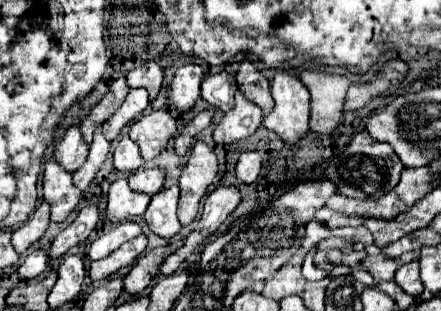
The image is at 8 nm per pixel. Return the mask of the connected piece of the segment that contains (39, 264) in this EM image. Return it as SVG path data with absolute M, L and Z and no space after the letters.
M32 250L28 256L24 256L24 260L18 266L18 274L26 280L30 278L38 278L48 266L48 256L44 250Z

